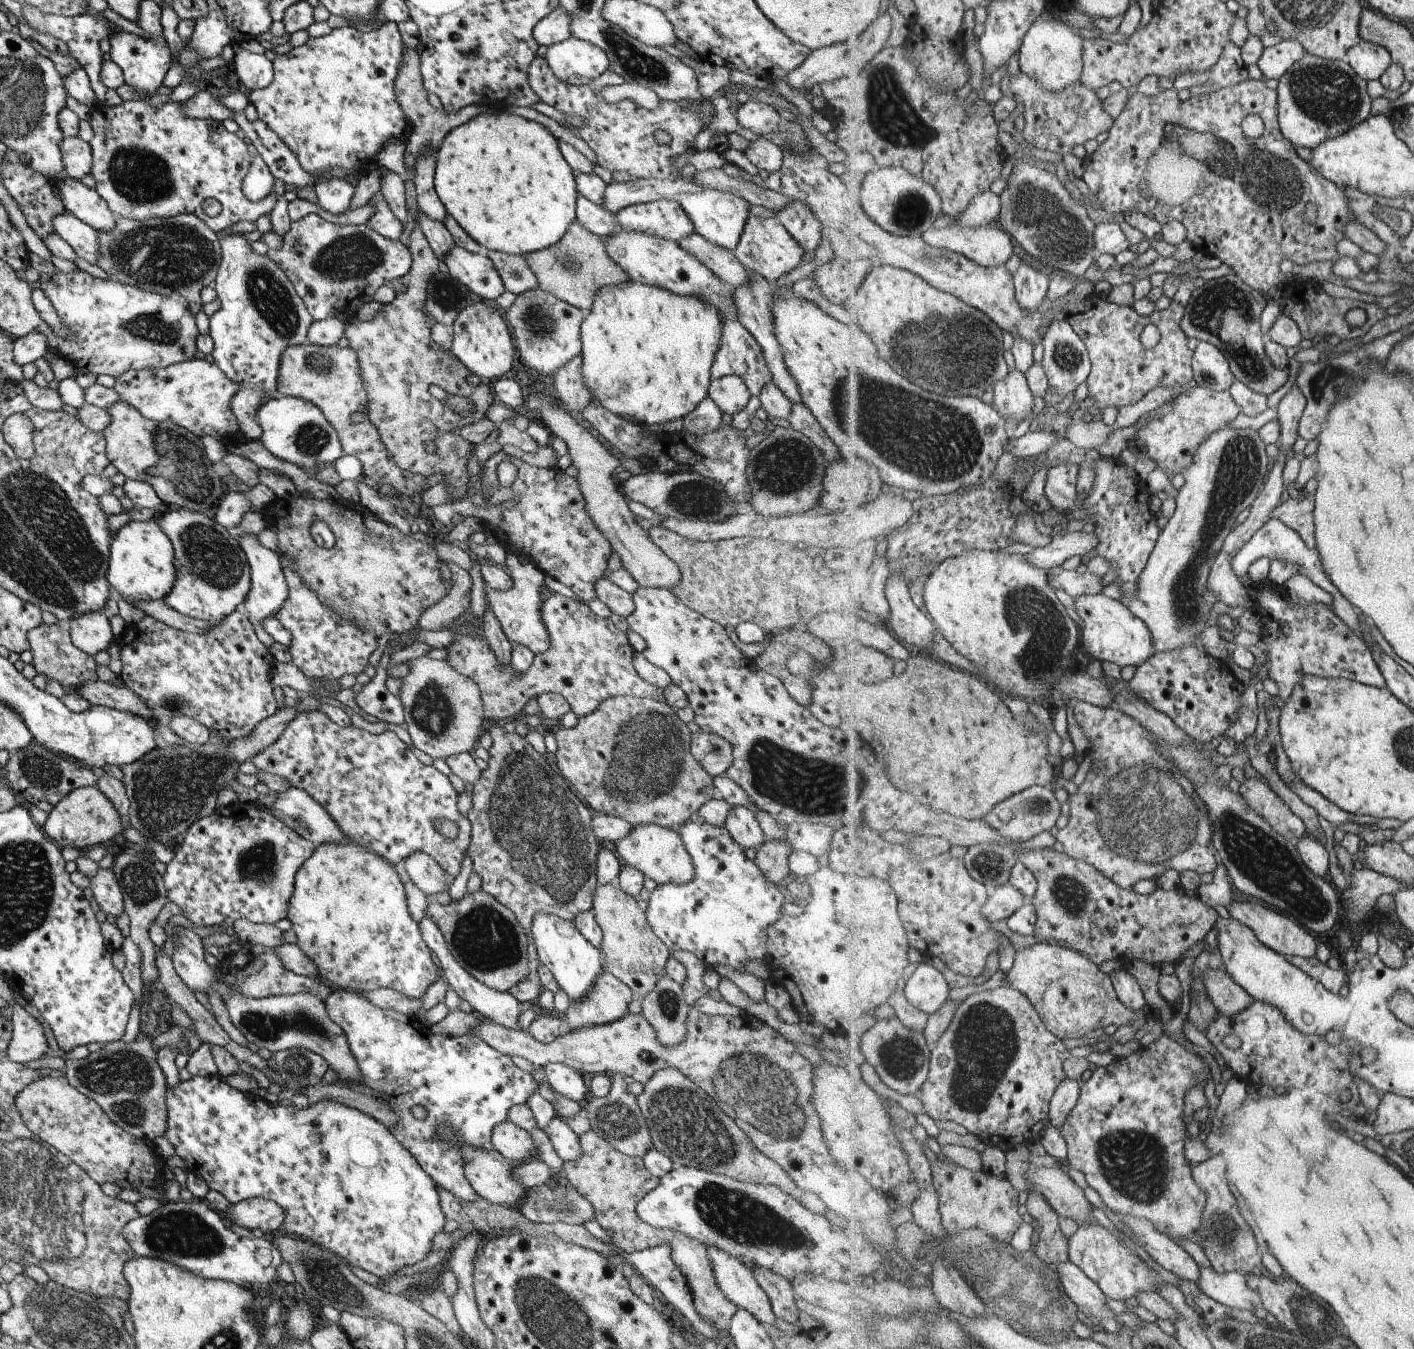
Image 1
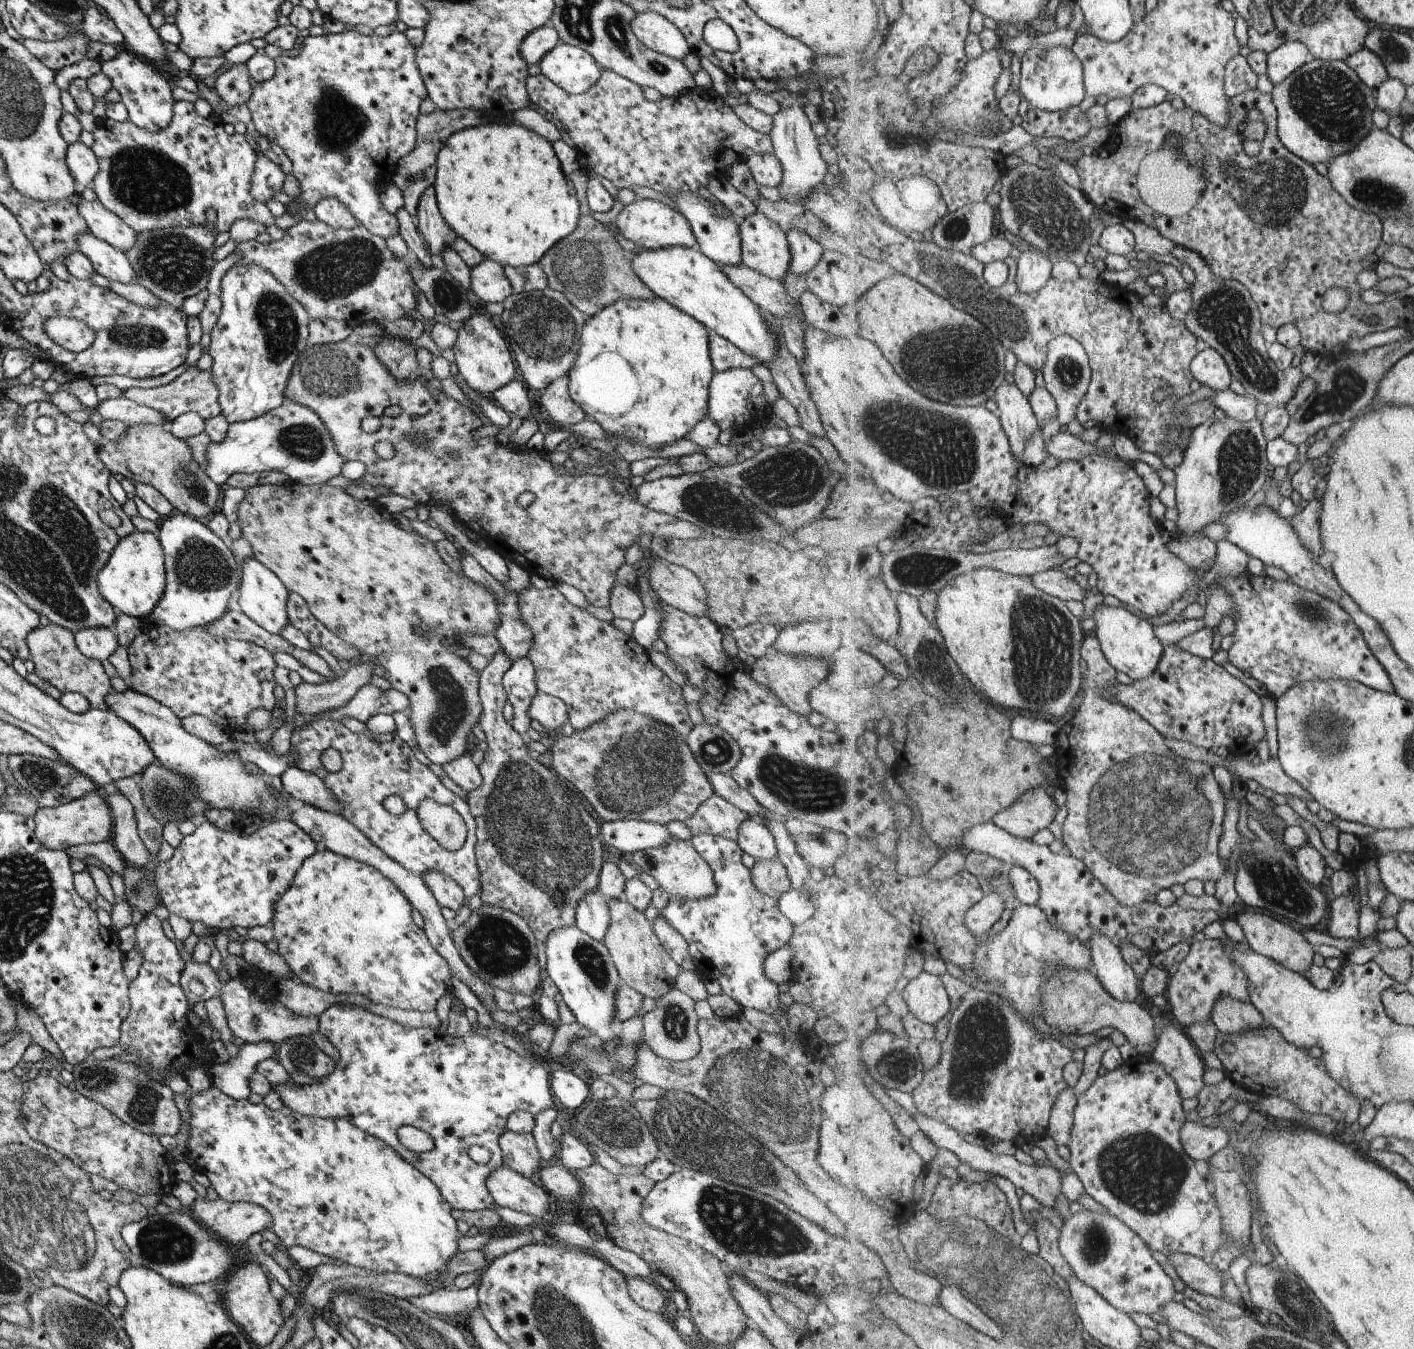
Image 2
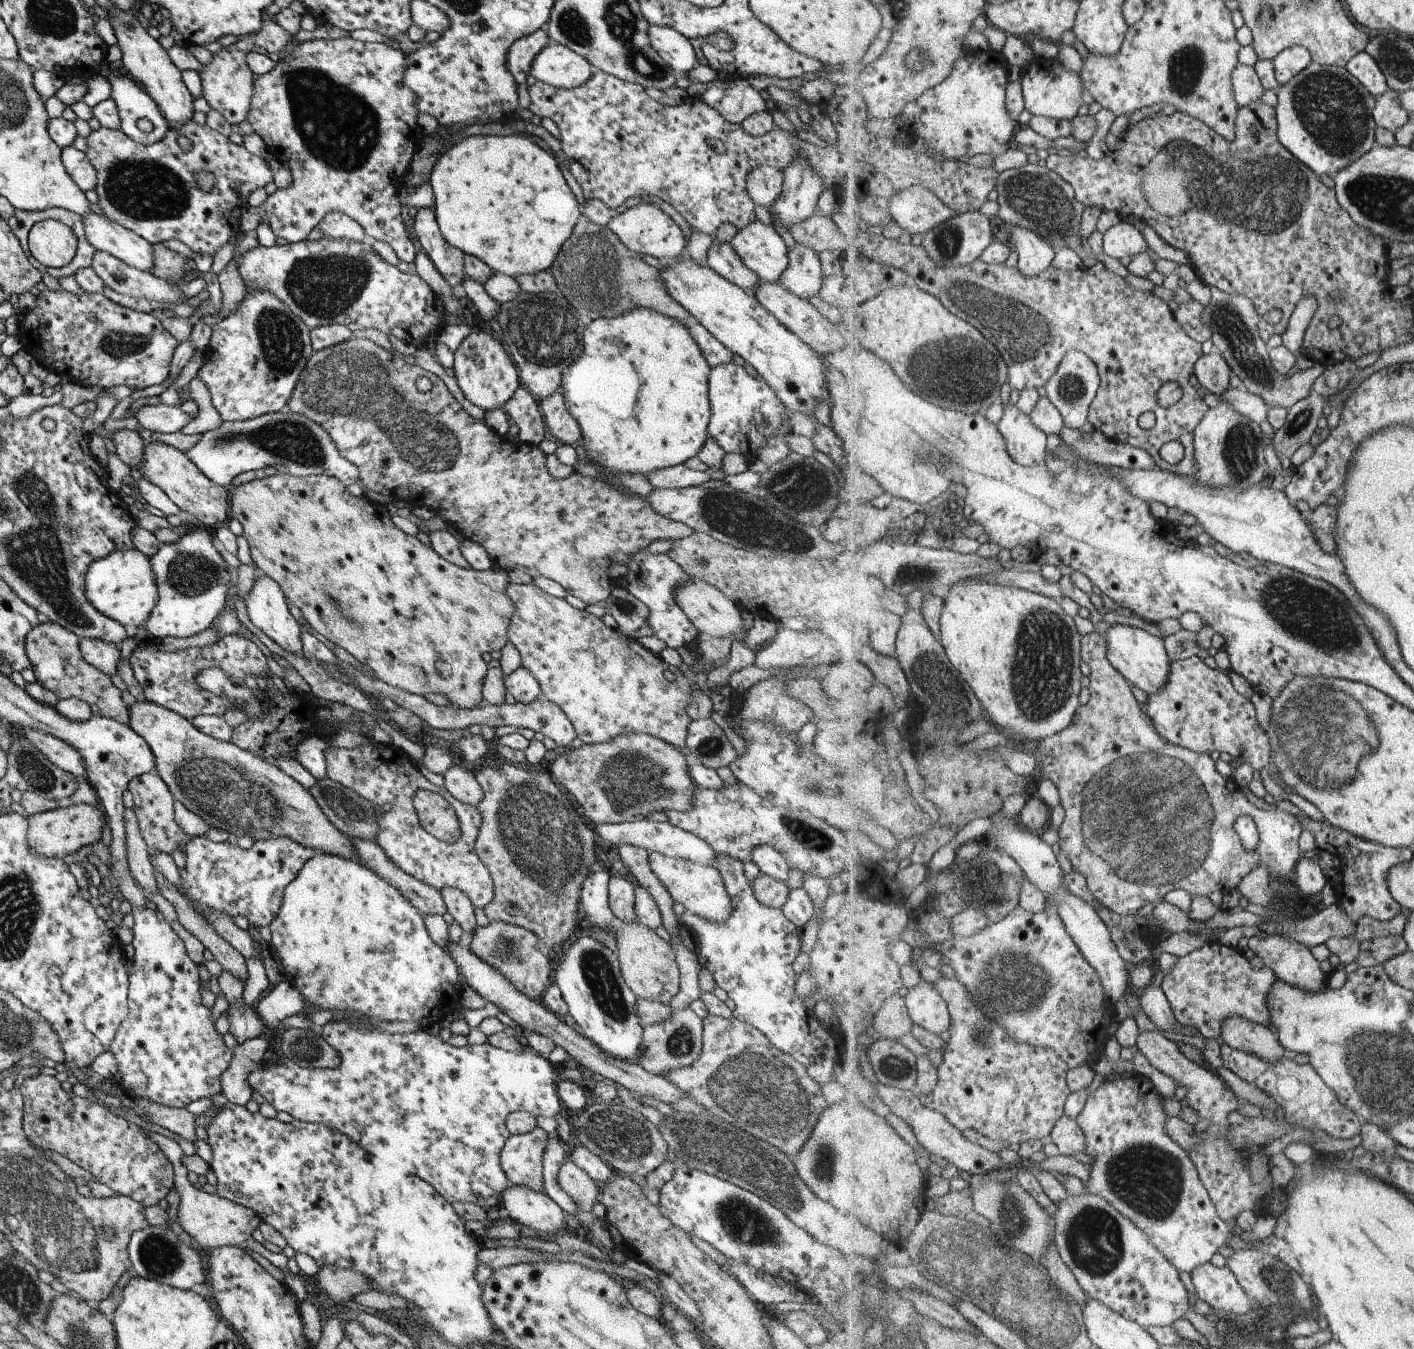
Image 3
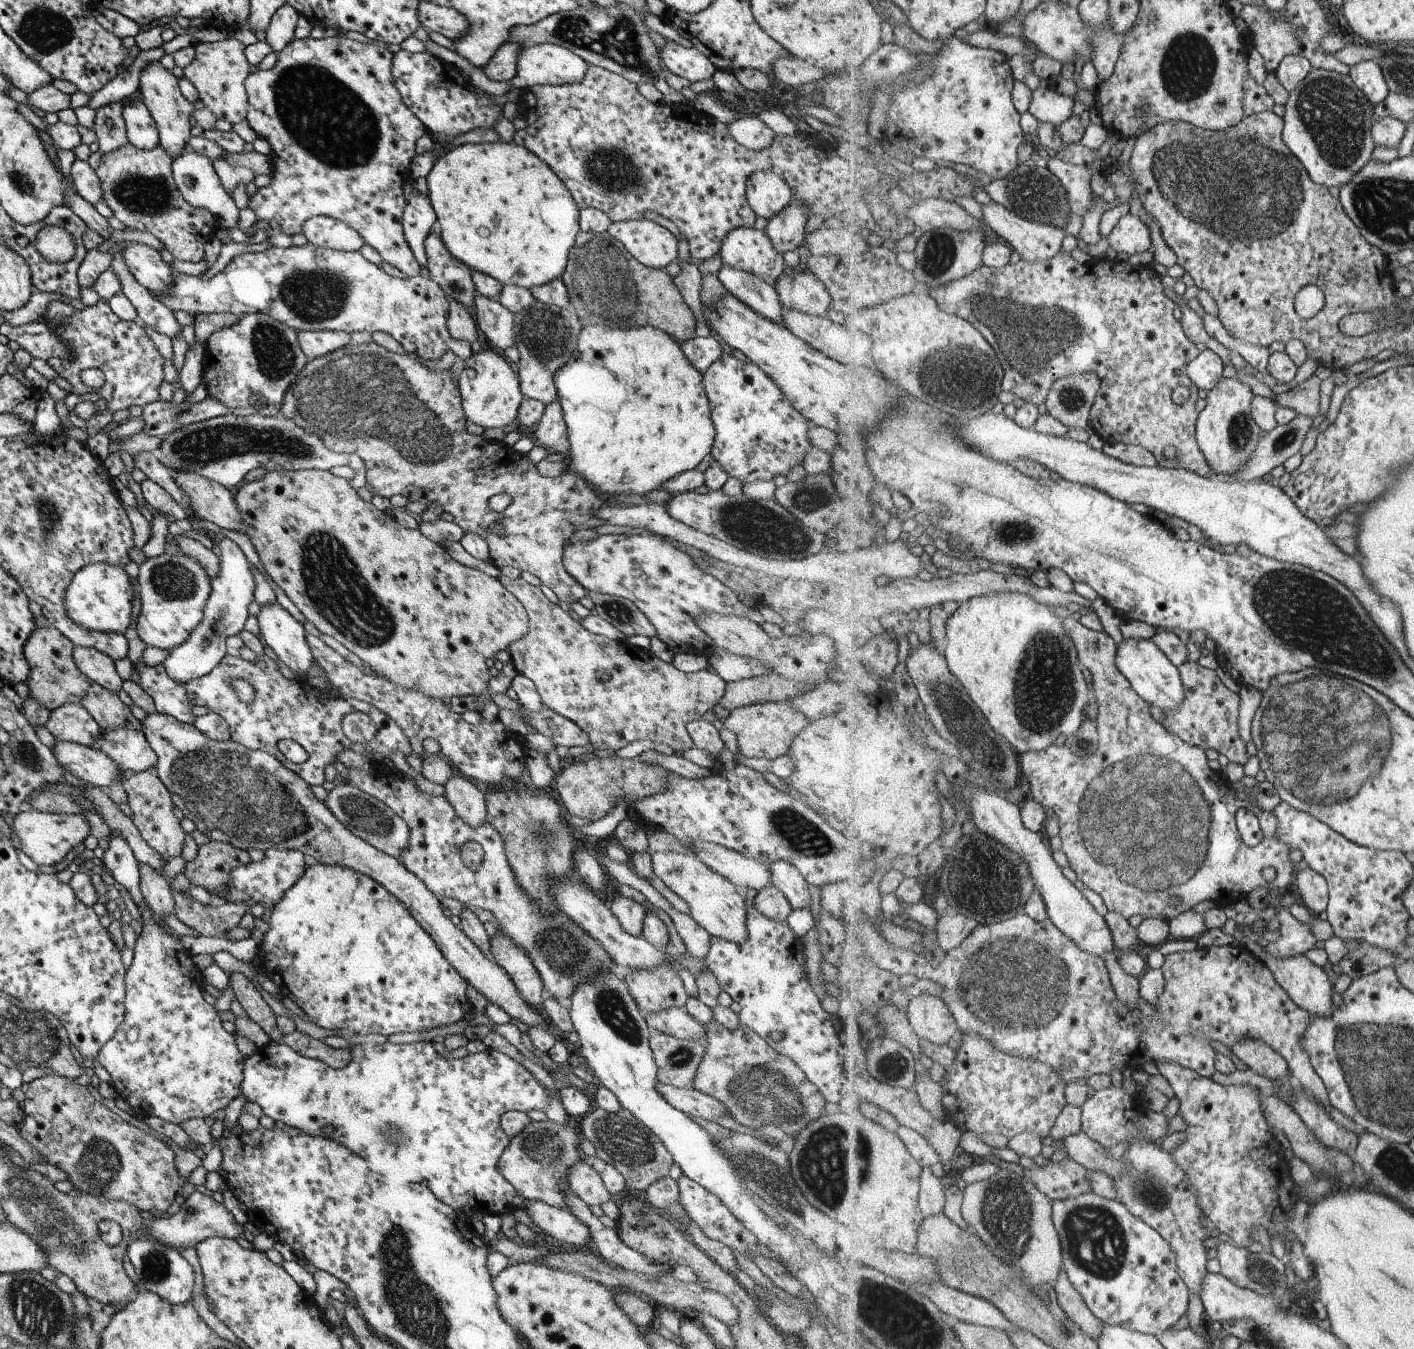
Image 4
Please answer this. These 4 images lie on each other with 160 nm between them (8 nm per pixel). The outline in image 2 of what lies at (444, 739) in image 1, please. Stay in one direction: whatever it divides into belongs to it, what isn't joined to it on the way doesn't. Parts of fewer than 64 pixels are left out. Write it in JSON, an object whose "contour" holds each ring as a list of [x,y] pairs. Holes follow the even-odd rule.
{"contour":[[[291,481],[282,485],[259,485],[249,487],[244,490],[244,496],[236,506],[238,525],[240,526],[241,537],[247,539],[251,545],[252,555],[265,568],[271,570],[273,574],[283,583],[283,586],[293,593],[297,593],[306,603],[310,613],[326,629],[335,633],[341,641],[354,646],[364,658],[376,658],[377,665],[382,666],[385,671],[384,678],[391,685],[391,689],[399,691],[407,696],[408,708],[405,712],[417,746],[433,764],[445,764],[465,752],[465,746],[472,740],[471,728],[477,725],[481,714],[481,703],[478,695],[478,674],[479,672],[469,666],[463,658],[451,653],[447,646],[458,645],[460,636],[463,633],[473,633],[476,635],[494,634],[496,622],[498,621],[498,603],[490,591],[484,589],[480,584],[471,582],[465,575],[453,573],[437,552],[435,546],[425,537],[410,534],[399,528],[390,514],[379,508],[373,502],[358,501],[351,498],[345,491],[337,487],[319,483],[314,485],[300,485],[298,482]]]}

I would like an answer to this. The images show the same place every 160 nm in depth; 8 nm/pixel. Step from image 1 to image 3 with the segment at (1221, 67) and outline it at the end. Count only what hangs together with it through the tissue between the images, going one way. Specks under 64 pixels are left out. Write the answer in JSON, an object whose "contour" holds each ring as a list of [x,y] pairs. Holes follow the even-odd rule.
{"contour":[[[1238,64],[1234,70],[1234,93],[1241,109],[1251,102],[1261,101],[1264,86],[1254,65]]]}

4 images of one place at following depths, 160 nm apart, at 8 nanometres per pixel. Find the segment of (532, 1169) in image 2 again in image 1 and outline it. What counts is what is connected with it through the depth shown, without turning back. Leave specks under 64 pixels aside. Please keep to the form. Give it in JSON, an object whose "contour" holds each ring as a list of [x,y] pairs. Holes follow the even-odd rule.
{"contour":[[[507,1119],[493,1128],[490,1140],[496,1152],[499,1152],[503,1158],[515,1162],[527,1160],[531,1156],[531,1151],[535,1150],[530,1134],[517,1128]]]}

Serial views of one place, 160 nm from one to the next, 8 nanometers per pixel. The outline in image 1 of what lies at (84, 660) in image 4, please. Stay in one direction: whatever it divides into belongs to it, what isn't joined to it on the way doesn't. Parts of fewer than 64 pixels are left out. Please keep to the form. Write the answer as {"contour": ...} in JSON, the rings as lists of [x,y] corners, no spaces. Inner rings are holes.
{"contour":[[[101,612],[71,618],[65,627],[73,646],[87,655],[106,652],[109,644],[115,640],[108,619]]]}

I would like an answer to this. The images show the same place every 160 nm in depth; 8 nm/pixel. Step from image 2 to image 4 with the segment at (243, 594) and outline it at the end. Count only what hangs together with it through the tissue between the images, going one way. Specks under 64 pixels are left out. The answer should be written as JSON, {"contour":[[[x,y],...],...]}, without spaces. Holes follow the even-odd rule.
{"contour":[[[277,601],[259,607],[258,633],[280,662],[294,673],[307,676],[313,657],[305,640],[305,630]]]}

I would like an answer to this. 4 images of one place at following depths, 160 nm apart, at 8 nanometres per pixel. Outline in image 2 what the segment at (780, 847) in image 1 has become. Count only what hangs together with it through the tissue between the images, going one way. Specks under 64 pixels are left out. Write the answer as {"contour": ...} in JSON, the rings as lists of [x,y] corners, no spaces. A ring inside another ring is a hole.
{"contour":[[[777,858],[755,861],[750,870],[753,886],[759,892],[777,900],[790,889],[785,867]]]}

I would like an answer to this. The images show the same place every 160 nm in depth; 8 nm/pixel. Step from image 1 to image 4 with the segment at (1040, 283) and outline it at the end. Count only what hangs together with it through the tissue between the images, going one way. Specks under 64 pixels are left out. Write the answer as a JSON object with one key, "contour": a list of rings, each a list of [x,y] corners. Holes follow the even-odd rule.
{"contour":[[[993,201],[983,206],[984,218],[987,227],[992,228],[999,237],[1010,245],[1020,254],[1021,258],[1029,262],[1040,263],[1050,261],[1062,252],[1062,244],[1067,233],[1063,228],[1053,224],[1043,224],[1037,221],[1027,220]]]}

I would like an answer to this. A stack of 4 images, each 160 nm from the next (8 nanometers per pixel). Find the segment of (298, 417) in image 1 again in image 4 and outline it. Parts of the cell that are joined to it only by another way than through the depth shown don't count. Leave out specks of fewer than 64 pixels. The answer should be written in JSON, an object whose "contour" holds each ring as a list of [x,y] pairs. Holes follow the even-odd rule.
{"contour":[[[257,413],[244,417],[225,414],[188,425],[163,436],[159,444],[163,454],[161,463],[169,470],[197,473],[227,489],[240,484],[243,475],[251,468],[261,467],[266,471],[328,471],[333,466],[347,466],[353,471],[353,478],[349,478],[348,483],[355,490],[366,486],[365,467],[356,454],[336,453],[328,449],[319,437],[307,433],[281,414],[274,417]]]}

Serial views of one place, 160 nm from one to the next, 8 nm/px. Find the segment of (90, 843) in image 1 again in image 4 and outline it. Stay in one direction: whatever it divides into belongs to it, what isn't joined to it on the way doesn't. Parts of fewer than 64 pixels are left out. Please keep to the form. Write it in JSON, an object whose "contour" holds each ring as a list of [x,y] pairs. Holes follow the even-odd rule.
{"contour":[[[33,810],[18,812],[13,820],[13,826],[20,840],[22,852],[39,866],[53,866],[61,862],[75,844],[79,844],[90,834],[87,819],[79,813],[57,814]]]}

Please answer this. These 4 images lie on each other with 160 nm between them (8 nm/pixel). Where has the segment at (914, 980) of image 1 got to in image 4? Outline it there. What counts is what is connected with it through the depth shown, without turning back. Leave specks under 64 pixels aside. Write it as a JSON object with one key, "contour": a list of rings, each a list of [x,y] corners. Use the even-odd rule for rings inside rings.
{"contour":[[[923,993],[909,997],[908,1018],[921,1039],[937,1045],[960,1036],[958,1020],[949,1004],[937,994]]]}

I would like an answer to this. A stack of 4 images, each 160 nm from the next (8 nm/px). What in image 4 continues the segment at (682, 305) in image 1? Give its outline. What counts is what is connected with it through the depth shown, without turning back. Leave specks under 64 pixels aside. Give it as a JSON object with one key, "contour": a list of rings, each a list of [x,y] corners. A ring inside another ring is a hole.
{"contour":[[[587,325],[580,329],[572,357],[554,372],[553,384],[557,391],[556,400],[560,404],[562,417],[567,429],[568,454],[567,469],[573,470],[584,481],[588,482],[597,493],[611,501],[619,494],[635,493],[647,494],[650,490],[660,489],[664,480],[669,480],[673,475],[694,469],[703,456],[710,453],[714,428],[710,419],[710,406],[702,385],[702,374],[687,360],[681,350],[680,344],[672,339],[663,329],[654,326],[636,327],[608,327],[605,325]]]}

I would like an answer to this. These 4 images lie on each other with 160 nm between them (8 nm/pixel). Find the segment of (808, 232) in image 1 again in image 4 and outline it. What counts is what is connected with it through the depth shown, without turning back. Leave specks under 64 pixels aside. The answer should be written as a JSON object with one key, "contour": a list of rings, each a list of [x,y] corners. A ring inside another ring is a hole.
{"contour":[[[794,269],[775,280],[775,292],[783,307],[813,316],[827,315],[830,296],[809,269]]]}

